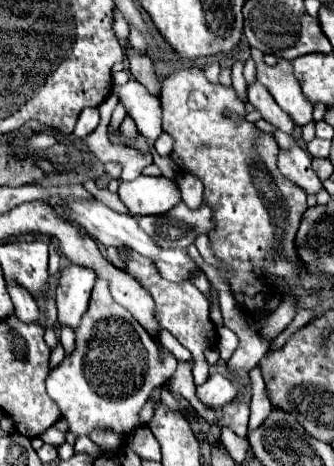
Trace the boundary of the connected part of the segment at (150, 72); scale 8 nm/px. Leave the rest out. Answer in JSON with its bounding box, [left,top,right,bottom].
[128,47,160,97]

